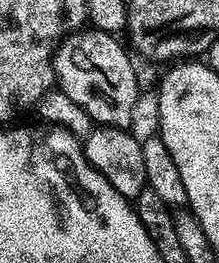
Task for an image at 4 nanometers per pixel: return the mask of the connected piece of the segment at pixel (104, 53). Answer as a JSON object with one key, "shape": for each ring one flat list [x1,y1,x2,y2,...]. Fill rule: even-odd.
{"shape":[[91,27,81,28,67,34,56,45,52,68,56,71,55,84,59,92,78,103,97,126,112,125,115,129,128,129,132,121,132,108,136,95,141,92,130,67,130,53,119,45,111,33,101,33]]}

